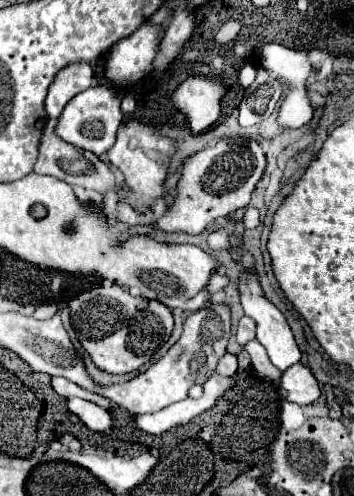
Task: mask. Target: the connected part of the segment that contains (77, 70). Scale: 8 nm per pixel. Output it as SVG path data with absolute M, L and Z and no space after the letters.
M73 63L57 73L53 85L49 87L49 95L45 99L45 109L51 119L57 119L63 107L83 89L91 87L93 69L89 63Z

